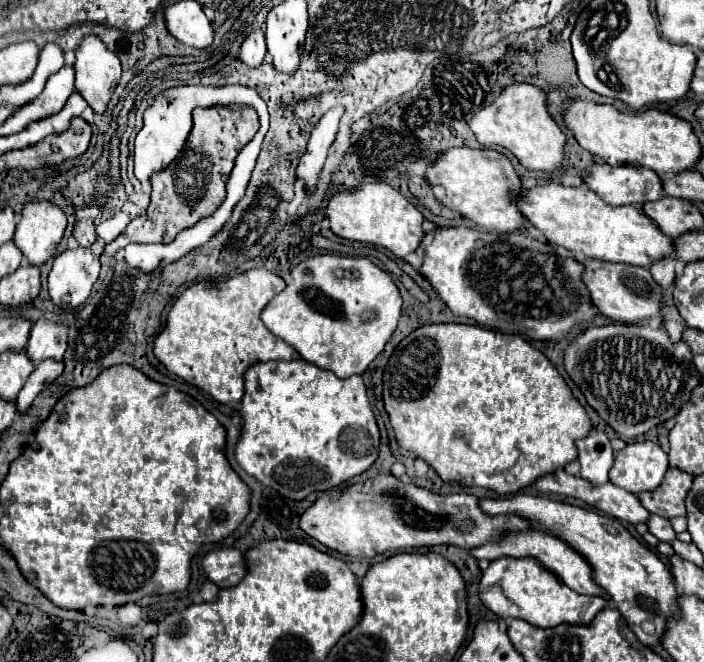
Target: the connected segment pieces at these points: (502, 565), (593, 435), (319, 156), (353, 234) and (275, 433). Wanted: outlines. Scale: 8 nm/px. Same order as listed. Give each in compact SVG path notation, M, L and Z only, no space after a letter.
M501 557L491 561L489 567L483 571L479 581L479 597L481 601L499 617L515 617L529 621L541 629L557 627L561 623L589 623L593 617L607 607L603 597L593 595L579 595L567 585L563 585L551 571L547 571L539 561L533 557L525 559L511 559Z
M593 429L587 437L577 439L577 451L579 451L579 463L581 463L581 477L603 485L609 483L609 469L613 465L613 449L603 431Z
M333 107L329 109L317 123L315 129L311 131L309 143L307 143L307 151L303 153L299 167L297 167L297 177L305 183L307 189L313 189L317 183L317 177L321 173L321 167L327 159L327 151L337 135L337 125L339 119L343 115L345 107Z
M365 183L353 191L339 191L331 195L325 207L325 217L337 237L379 245L399 259L413 253L425 237L421 229L423 215L387 183Z
M303 359L255 363L245 371L245 395L239 413L243 417L243 427L235 445L237 463L261 485L271 487L289 499L301 501L309 493L337 487L351 477L361 475L377 459L379 429L359 375L339 379Z

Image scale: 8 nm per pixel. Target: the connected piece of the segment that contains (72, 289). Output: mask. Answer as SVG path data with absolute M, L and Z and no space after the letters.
M87 247L65 249L49 271L49 295L59 307L79 307L99 277L99 259Z

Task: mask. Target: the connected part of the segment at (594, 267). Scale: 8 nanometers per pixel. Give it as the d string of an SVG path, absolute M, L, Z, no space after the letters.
M583 259L581 263L585 267L581 281L585 281L593 305L605 317L611 317L613 321L621 323L645 323L647 319L661 315L659 309L661 287L653 281L651 273L645 267L613 265L609 261L597 261L597 259Z

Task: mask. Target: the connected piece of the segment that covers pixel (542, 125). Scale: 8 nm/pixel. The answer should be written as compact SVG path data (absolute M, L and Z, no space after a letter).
M513 83L501 91L493 105L487 105L479 113L473 115L469 121L469 129L475 133L477 141L485 147L499 145L509 149L525 169L531 171L557 171L561 169L563 161L563 147L565 147L565 133L557 123L549 117L545 107L545 91L527 85L527 83Z

